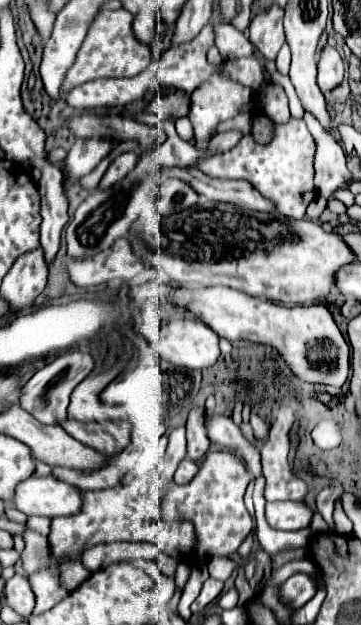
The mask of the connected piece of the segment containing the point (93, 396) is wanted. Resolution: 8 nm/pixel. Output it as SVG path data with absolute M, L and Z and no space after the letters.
M114 362L114 366L106 368L104 372L86 376L76 390L72 392L72 400L68 406L68 416L72 420L80 422L112 422L112 420L124 420L128 414L120 406L108 406L100 400L100 392L120 374L124 364Z

